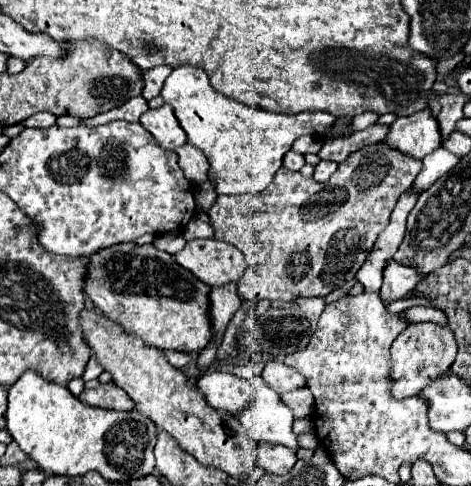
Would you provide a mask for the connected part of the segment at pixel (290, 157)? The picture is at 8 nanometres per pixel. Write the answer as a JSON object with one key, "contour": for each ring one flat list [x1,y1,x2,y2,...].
{"contour":[[288,151,284,155,284,167,290,169,290,171,300,171,304,165,304,157,300,153,294,153,294,151]]}

